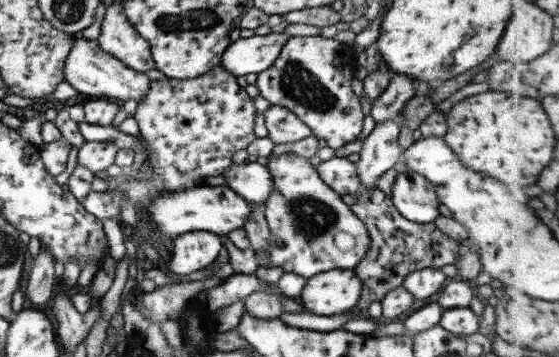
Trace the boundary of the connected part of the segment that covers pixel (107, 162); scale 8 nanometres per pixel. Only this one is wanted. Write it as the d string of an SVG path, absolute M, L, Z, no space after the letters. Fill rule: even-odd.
M86 141L79 149L78 163L90 169L95 175L103 175L116 161L117 145L110 141Z

